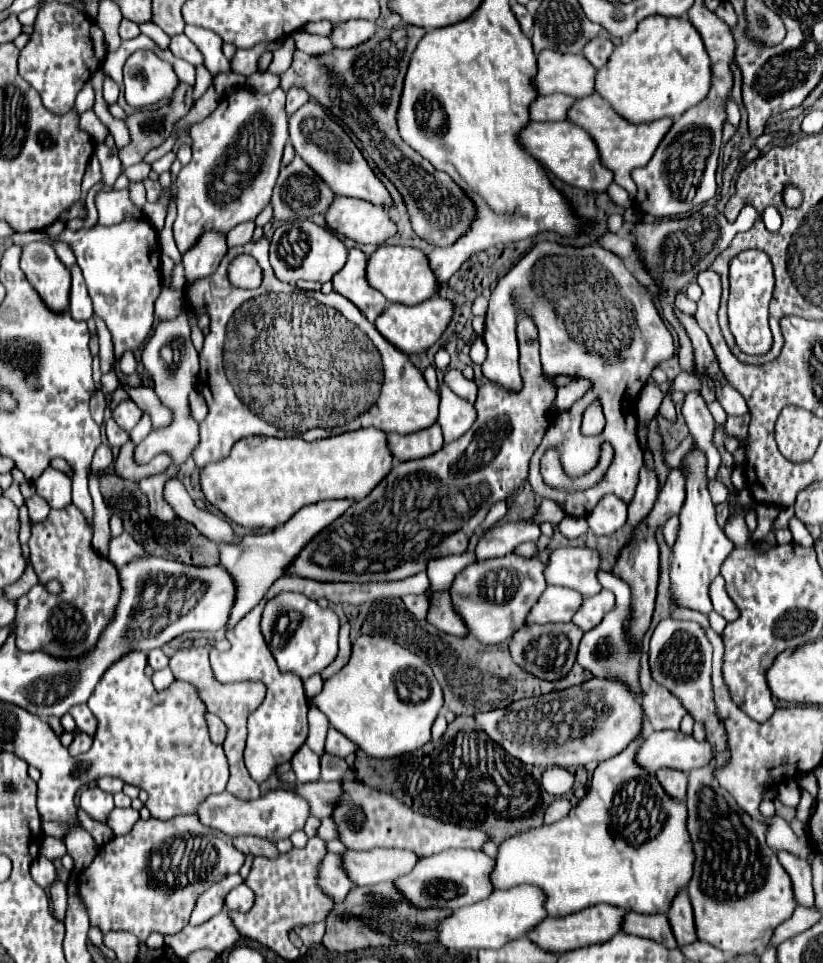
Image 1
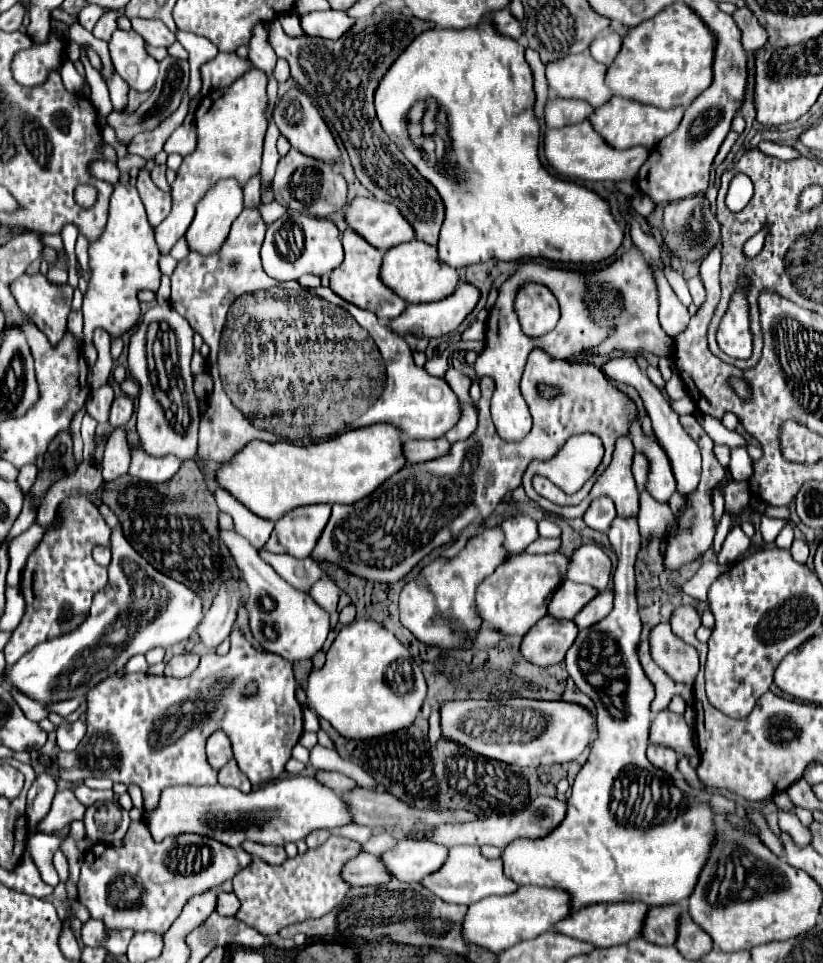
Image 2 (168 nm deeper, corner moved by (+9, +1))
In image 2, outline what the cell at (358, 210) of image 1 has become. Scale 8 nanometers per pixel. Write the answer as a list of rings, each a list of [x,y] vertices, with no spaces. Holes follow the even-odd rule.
[[[356,197],[346,211],[346,223],[354,231],[360,231],[360,235],[380,251],[388,251],[416,237],[412,225],[396,205],[374,197]]]

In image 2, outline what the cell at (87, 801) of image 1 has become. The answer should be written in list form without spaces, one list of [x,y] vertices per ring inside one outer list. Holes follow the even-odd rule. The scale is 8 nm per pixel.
[[[78,785],[76,789],[74,789],[74,793],[76,793],[76,797],[78,797],[78,801],[80,803],[84,803],[86,807],[90,807],[92,803],[96,803],[96,801],[104,801],[104,799],[112,799],[112,791],[96,791],[96,789],[88,789],[86,785]]]

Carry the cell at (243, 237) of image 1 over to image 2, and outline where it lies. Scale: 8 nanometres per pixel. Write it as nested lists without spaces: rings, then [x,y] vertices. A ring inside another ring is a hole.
[[[260,173],[250,177],[248,183],[244,185],[244,205],[246,207],[260,205]]]

